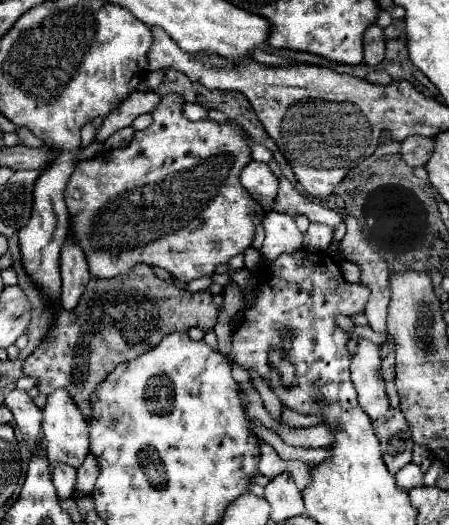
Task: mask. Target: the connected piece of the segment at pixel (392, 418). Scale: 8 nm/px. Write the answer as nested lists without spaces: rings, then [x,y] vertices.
[[[390,409],[384,417],[374,421],[374,431],[380,441],[384,463],[392,475],[396,475],[404,465],[412,463],[414,441],[402,411]]]

